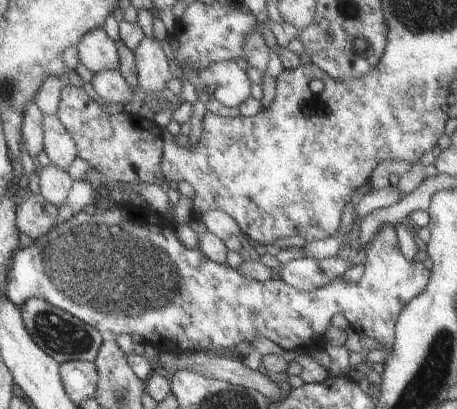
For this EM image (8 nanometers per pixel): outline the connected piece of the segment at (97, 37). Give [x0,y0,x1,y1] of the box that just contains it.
[76,27,118,73]

